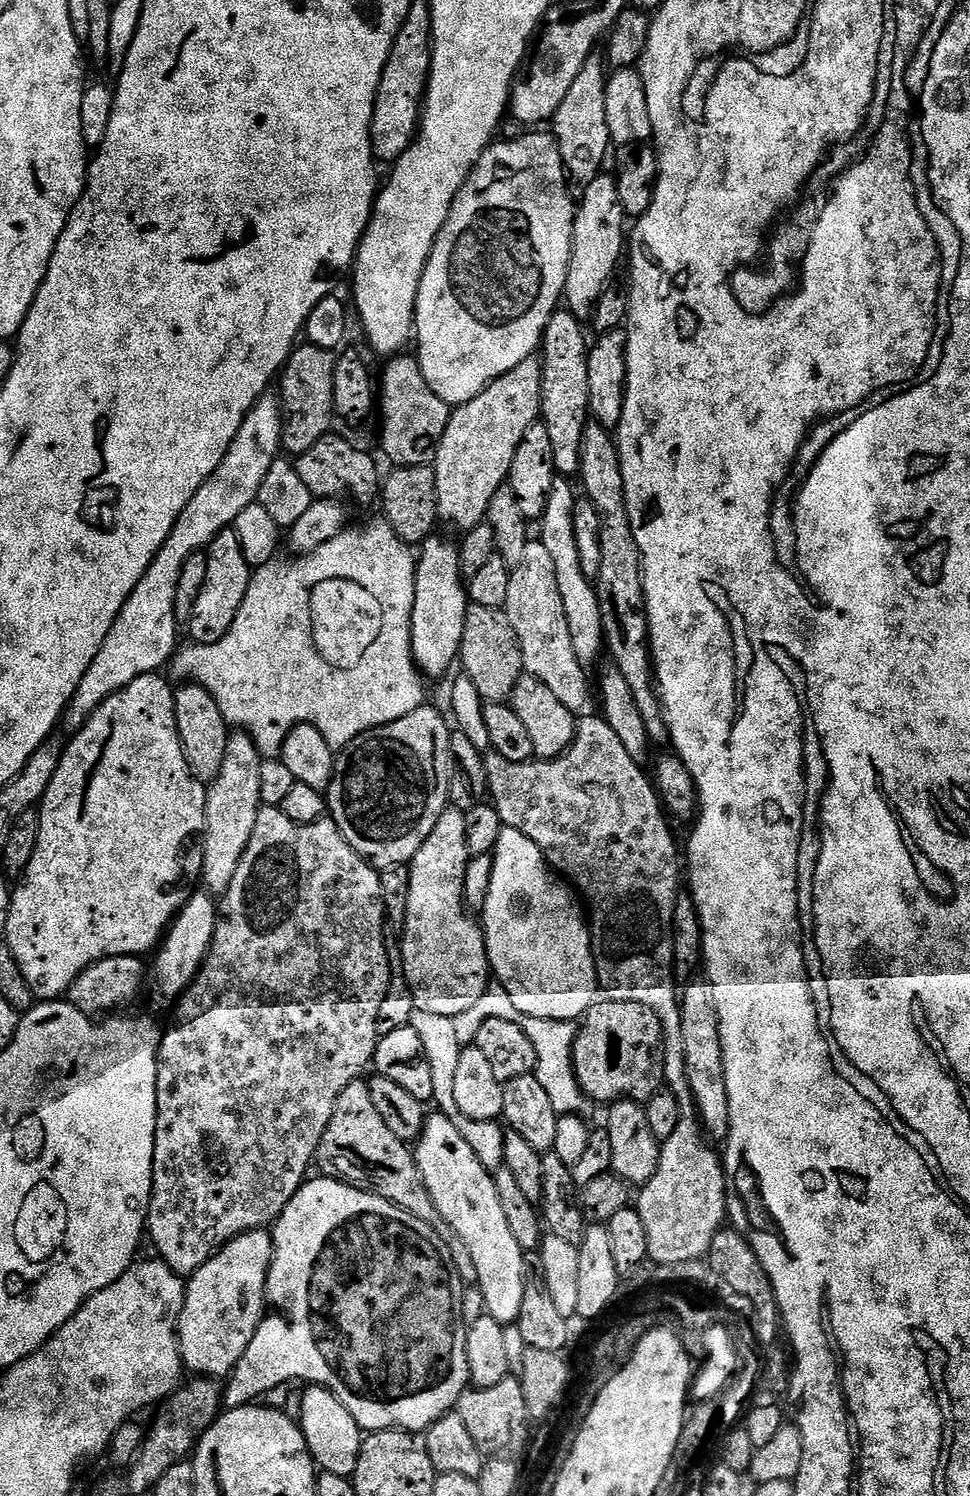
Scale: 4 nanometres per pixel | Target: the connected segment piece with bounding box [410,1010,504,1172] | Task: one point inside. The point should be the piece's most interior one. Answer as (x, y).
(440, 1042)

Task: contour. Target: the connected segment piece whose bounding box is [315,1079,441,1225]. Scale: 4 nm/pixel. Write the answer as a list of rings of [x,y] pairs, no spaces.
[[[358,1079],[342,1090],[330,1126],[322,1134],[315,1163],[318,1168],[320,1164],[325,1177],[342,1177],[343,1183],[358,1186],[361,1192],[375,1192],[397,1209],[405,1208],[410,1215],[439,1225],[440,1215],[420,1176],[413,1149],[386,1126],[377,1101],[372,1101],[372,1092],[364,1083]]]

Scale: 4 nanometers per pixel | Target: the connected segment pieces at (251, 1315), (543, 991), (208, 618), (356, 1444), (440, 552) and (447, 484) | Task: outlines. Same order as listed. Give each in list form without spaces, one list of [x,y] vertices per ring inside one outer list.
[[[268,1230],[244,1232],[232,1240],[214,1258],[210,1258],[194,1275],[187,1277],[184,1289],[184,1309],[180,1311],[178,1339],[180,1359],[189,1373],[199,1374],[204,1378],[227,1377],[238,1366],[246,1354],[254,1334],[262,1326],[260,1320],[266,1309],[266,1289],[268,1271],[272,1269],[272,1234]]]
[[[516,826],[501,827],[500,837],[496,840],[496,850],[491,853],[493,858],[493,873],[490,874],[489,893],[486,894],[486,900],[482,909],[482,927],[484,929],[484,944],[488,948],[488,963],[491,971],[498,979],[499,987],[504,988],[512,999],[512,1005],[522,1014],[530,1018],[542,1018],[543,1020],[566,1020],[576,1022],[587,1013],[597,999],[596,988],[598,989],[598,979],[596,975],[596,962],[592,953],[592,934],[589,925],[586,923],[586,916],[580,913],[580,908],[576,905],[576,900],[572,897],[573,889],[559,875],[548,869],[548,864],[544,861],[541,845],[535,844],[525,832],[520,831]]]
[[[235,531],[220,532],[215,536],[206,549],[206,555],[208,557],[206,582],[202,582],[198,602],[194,602],[192,619],[186,624],[186,628],[192,631],[191,639],[197,644],[213,644],[228,633],[238,614],[238,606],[242,606],[242,598],[246,598],[248,583],[252,581],[253,574],[253,569],[242,554],[242,546]]]
[[[308,1386],[305,1389],[304,1397],[300,1400],[298,1423],[300,1431],[304,1433],[308,1450],[312,1453],[313,1461],[324,1472],[349,1478],[355,1477],[358,1454],[360,1447],[364,1445],[362,1425],[352,1416],[348,1405],[342,1403],[328,1389],[319,1386]]]
[[[437,538],[423,541],[416,561],[416,585],[412,614],[412,657],[425,673],[444,672],[452,663],[456,664],[463,640],[464,623],[470,605],[466,591],[466,580],[460,571],[460,549],[455,543],[443,544]]]
[[[539,359],[524,360],[514,370],[502,374],[482,394],[470,398],[470,402],[459,405],[449,415],[448,425],[442,434],[440,444],[436,448],[434,471],[436,473],[436,515],[441,521],[453,524],[456,528],[467,530],[485,523],[488,507],[498,494],[498,490],[505,487],[508,471],[514,460],[514,454],[526,430],[541,419],[540,395],[542,394],[542,378],[544,366]]]

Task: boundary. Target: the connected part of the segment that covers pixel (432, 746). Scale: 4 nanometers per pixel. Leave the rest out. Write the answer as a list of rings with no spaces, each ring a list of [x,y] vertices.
[[[421,706],[413,710],[412,713],[398,718],[397,721],[383,724],[377,728],[368,729],[368,732],[363,733],[359,738],[348,743],[348,747],[343,749],[334,760],[332,780],[328,783],[328,791],[326,793],[326,808],[330,813],[330,819],[332,823],[336,825],[336,829],[344,835],[348,845],[353,848],[357,854],[363,856],[365,860],[371,862],[380,870],[387,870],[393,866],[404,866],[413,860],[418,854],[418,850],[422,850],[422,842],[426,842],[426,838],[430,838],[430,834],[434,830],[438,818],[446,811],[450,804],[450,785],[454,772],[452,732],[450,731],[450,724],[448,728],[447,722],[444,721],[443,714],[436,708],[428,707],[429,706]]]

